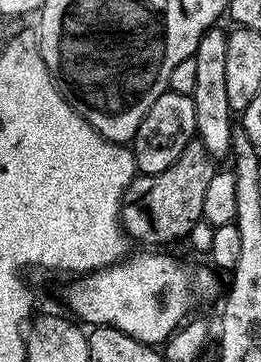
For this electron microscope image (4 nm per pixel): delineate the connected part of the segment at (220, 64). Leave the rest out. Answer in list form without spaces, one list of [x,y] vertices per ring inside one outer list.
[[[221,28],[206,32],[193,53],[195,60],[195,88],[191,95],[195,104],[196,137],[205,145],[214,160],[228,155],[233,149],[235,112],[227,100],[227,40],[228,33]]]

